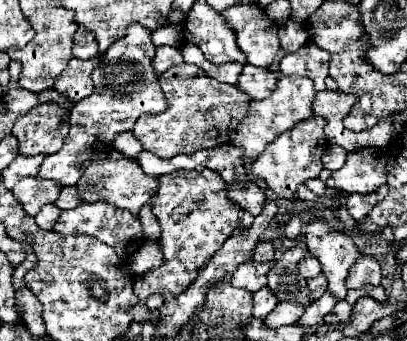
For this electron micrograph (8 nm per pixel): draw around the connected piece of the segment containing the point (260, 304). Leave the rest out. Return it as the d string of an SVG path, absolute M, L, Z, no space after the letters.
M259 288L255 294L253 294L253 316L255 318L265 318L273 308L277 306L277 298L269 292L269 288Z

